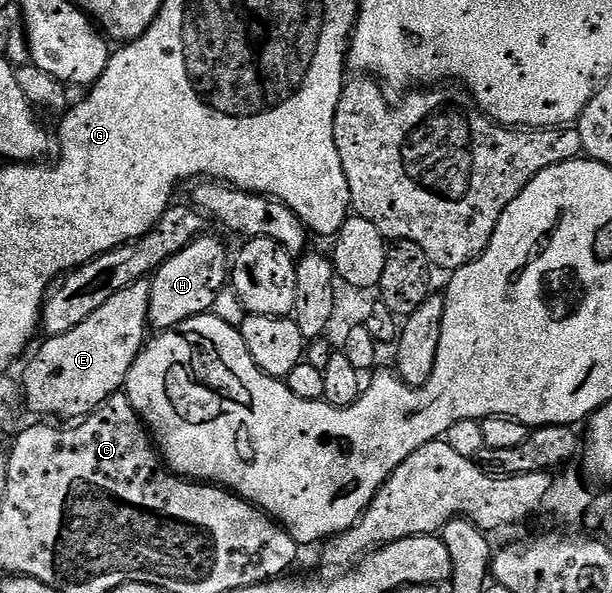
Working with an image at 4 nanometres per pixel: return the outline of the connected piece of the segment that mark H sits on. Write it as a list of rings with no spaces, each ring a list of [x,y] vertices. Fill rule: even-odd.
[[[208,237],[196,238],[151,275],[148,324],[153,331],[171,330],[180,322],[209,313],[215,307],[218,296],[229,285],[230,250],[228,254],[227,248],[218,239]]]

